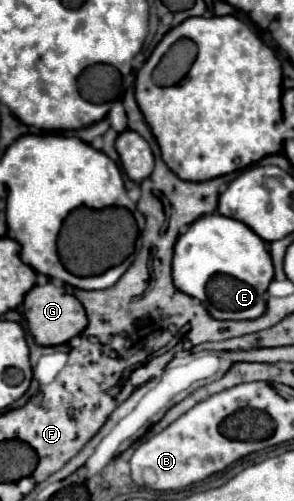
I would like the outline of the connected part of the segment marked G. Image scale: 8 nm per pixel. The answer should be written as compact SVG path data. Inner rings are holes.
M48 282L44 286L34 286L28 292L28 296L24 298L22 306L24 306L24 316L28 320L30 334L34 336L34 340L40 346L66 344L70 338L78 336L86 328L86 324L88 324L84 306L78 302L78 298L68 294L62 286L56 286L52 282Z

